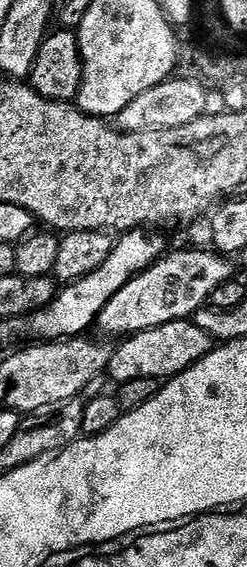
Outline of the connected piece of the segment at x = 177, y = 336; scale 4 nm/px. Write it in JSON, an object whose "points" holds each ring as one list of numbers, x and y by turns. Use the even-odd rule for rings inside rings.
{"points":[[178,319,169,321,169,325,157,325,157,329,145,329,136,331,124,338,123,343,111,352,111,360,107,362,106,374,116,379,116,384,123,384,129,381,136,381,138,378,153,378,160,381,172,379,174,375,180,375,185,369,189,369,201,357,205,357,213,349,213,340,205,329,197,329,197,325,191,319]]}

